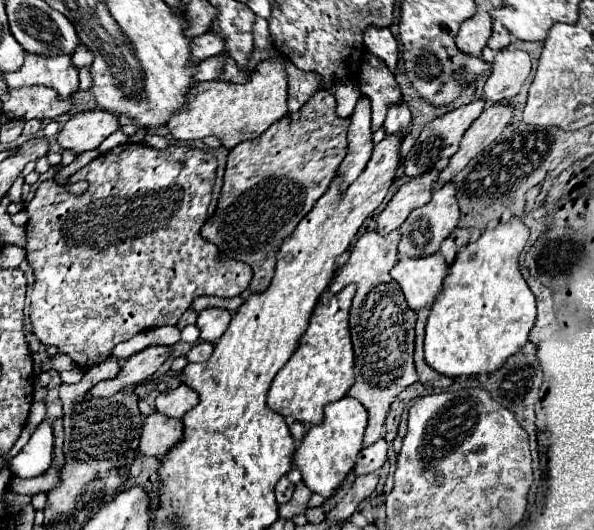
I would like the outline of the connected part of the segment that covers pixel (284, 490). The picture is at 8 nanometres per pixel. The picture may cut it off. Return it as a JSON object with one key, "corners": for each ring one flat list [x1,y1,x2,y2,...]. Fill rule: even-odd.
{"corners":[[281,477,279,483,277,483,277,487,275,487,277,503,279,503,279,505,281,505,281,503,287,503,287,501,291,499,291,495,293,495,293,489,295,489,295,485,293,485,287,477]]}

